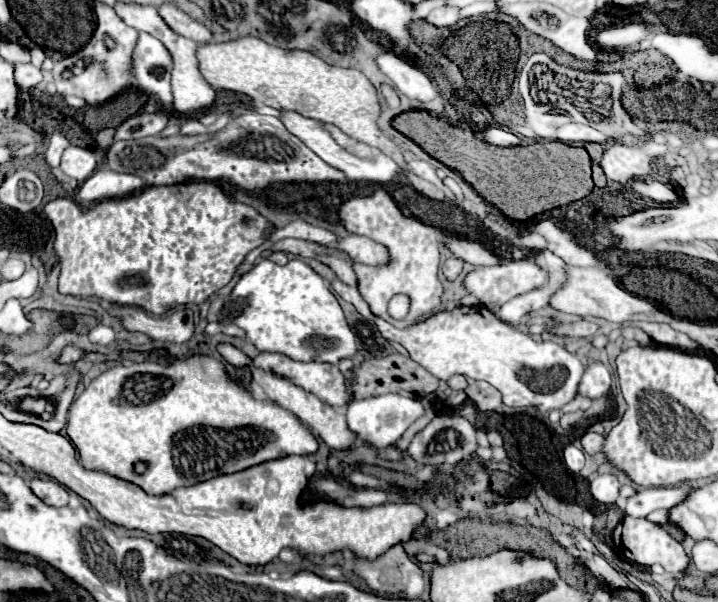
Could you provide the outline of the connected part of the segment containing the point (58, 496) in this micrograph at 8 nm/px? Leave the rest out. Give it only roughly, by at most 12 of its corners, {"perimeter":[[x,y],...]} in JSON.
{"perimeter":[[30,480],[48,506],[66,506],[68,492],[56,480]]}

